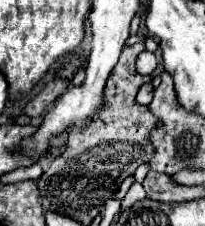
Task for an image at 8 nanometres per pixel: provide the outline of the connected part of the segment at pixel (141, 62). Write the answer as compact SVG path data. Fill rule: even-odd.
M142 52L136 60L136 72L140 72L142 76L144 74L152 74L156 70L156 56L152 52Z

